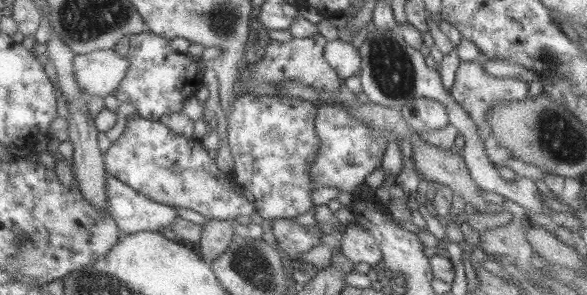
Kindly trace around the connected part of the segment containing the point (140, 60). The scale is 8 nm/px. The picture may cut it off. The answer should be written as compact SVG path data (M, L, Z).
M150 31L131 36L129 42L127 57L132 65L116 92L116 100L135 104L139 116L146 119L161 120L165 115L184 111L186 102L203 86L197 58L177 53L168 38Z

